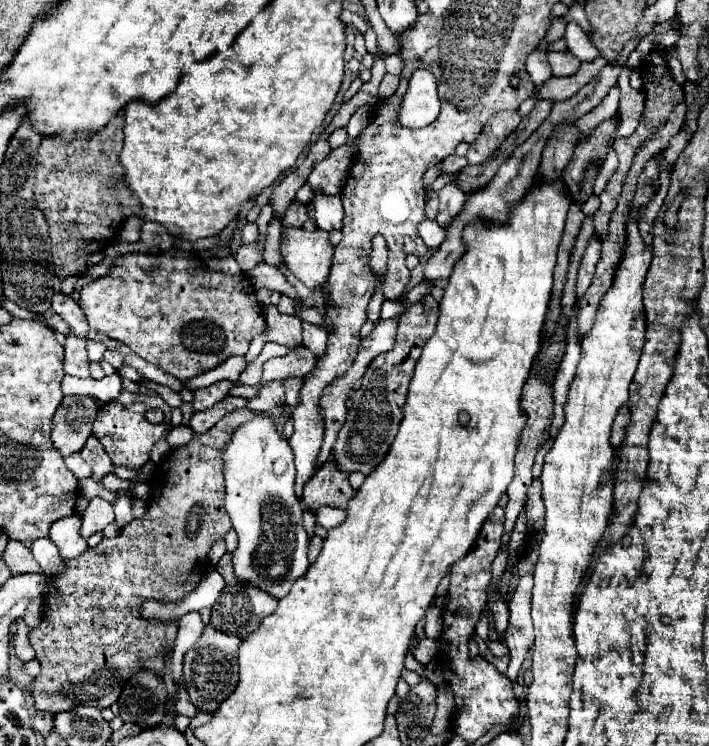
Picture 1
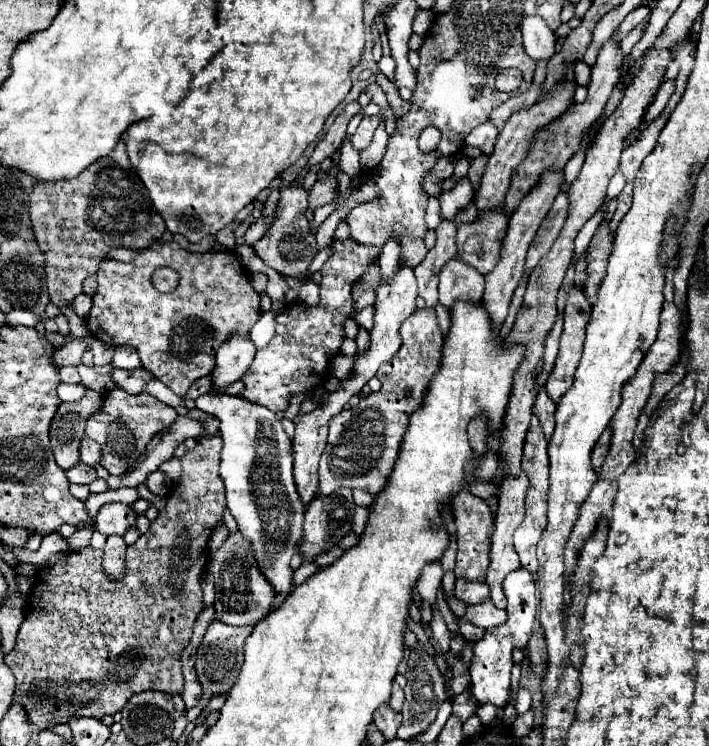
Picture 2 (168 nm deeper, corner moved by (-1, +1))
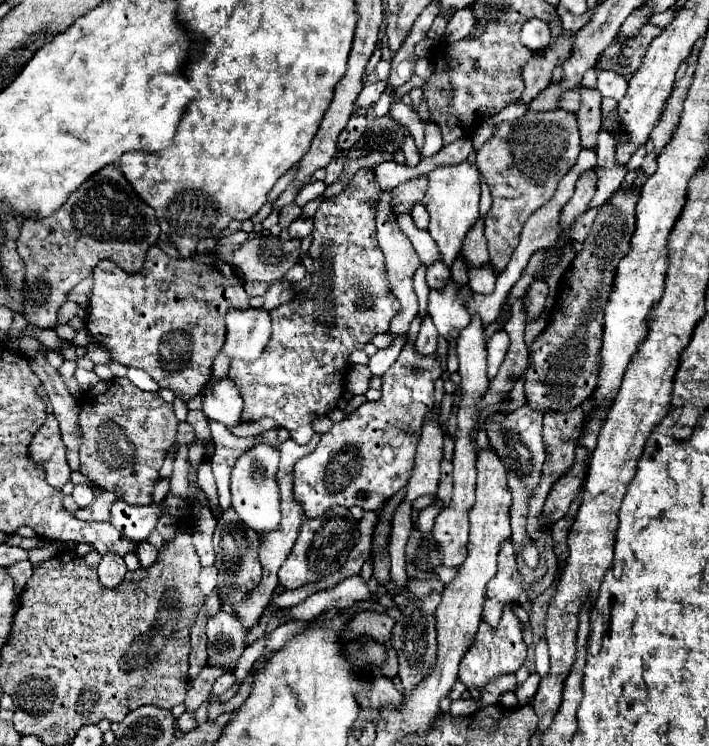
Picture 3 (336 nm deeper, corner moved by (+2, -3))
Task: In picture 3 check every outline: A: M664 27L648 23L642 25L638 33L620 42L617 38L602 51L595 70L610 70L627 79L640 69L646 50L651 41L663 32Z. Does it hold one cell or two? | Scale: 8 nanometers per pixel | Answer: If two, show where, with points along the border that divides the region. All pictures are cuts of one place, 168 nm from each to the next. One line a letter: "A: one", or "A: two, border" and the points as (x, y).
A: one

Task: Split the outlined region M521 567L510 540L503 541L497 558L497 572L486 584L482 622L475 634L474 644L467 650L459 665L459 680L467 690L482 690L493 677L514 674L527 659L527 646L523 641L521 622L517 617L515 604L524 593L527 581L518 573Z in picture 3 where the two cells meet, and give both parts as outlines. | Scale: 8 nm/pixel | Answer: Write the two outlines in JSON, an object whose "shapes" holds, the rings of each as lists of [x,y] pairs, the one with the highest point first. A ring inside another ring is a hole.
{"shapes":[[[[510,540],[503,541],[497,558],[497,572],[486,584],[482,621],[497,627],[502,617],[503,606],[507,602],[516,604],[518,597],[524,593],[527,581],[518,573],[521,567]]],[[[507,602],[503,606],[502,617],[497,627],[481,622],[478,633],[475,634],[474,644],[467,650],[459,665],[459,680],[467,690],[482,690],[493,677],[504,674],[514,674],[524,665],[527,659],[527,646],[523,641],[521,622],[517,617],[515,603]]]]}

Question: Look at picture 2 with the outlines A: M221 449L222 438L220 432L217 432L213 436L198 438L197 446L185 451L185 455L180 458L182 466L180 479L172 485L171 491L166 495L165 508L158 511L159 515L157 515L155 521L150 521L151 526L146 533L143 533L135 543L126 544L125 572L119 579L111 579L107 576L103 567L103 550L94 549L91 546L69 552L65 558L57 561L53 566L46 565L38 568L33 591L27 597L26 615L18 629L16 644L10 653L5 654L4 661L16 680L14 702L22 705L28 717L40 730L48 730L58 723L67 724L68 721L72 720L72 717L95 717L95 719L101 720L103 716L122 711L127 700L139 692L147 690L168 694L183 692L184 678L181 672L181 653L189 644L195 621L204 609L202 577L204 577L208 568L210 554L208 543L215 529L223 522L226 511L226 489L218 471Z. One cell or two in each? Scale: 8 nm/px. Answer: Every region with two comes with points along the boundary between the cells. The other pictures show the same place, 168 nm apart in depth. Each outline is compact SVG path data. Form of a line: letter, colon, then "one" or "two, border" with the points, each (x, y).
A: one

